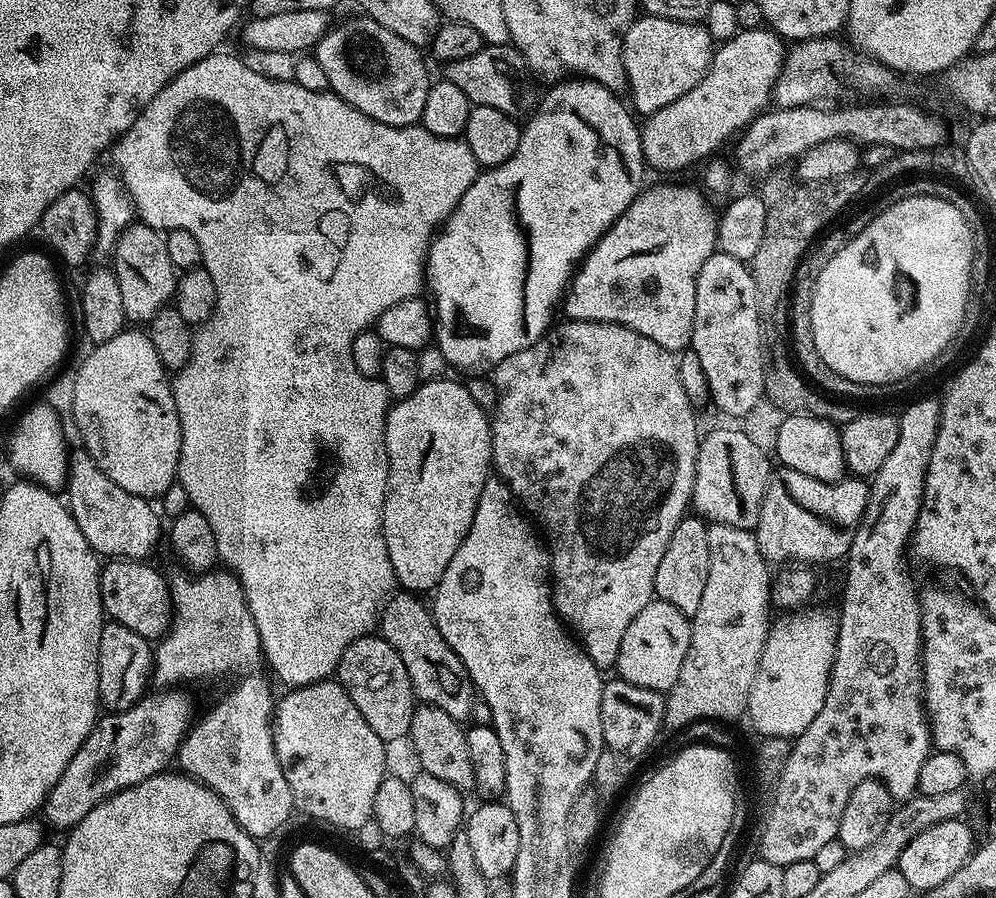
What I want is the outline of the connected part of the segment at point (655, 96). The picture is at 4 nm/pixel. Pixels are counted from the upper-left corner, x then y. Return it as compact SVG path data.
M647 14L633 20L624 36L624 69L628 79L626 92L627 95L632 95L631 107L641 117L647 118L662 110L662 106L670 106L670 102L682 98L686 90L698 86L698 82L707 74L713 51L714 41L703 23L678 22L670 18L654 18Z

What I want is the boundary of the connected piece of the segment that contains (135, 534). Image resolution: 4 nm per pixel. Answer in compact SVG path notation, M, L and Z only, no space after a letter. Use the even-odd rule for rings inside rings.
M77 450L69 455L67 492L66 503L72 511L74 522L78 522L78 530L86 534L86 542L90 542L90 546L101 557L143 561L149 559L148 555L155 550L160 540L161 517L157 509L141 496L122 490L118 482L110 482L110 478L102 474L88 452Z

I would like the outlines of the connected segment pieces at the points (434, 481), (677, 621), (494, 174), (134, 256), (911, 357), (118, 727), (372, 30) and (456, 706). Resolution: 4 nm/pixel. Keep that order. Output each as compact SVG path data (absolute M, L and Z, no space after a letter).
M425 379L404 400L396 400L388 409L388 421L384 427L384 441L388 455L388 493L384 499L384 537L386 550L390 554L390 566L394 566L396 583L401 589L412 594L431 593L440 585L442 574L446 574L446 566L450 566L450 558L458 554L458 546L466 538L470 526L474 522L474 510L478 506L478 494L482 494L482 486L486 486L490 473L493 471L492 462L492 426L489 413L480 409L480 404L456 380L428 380Z
M654 598L646 610L642 610L642 614L630 622L622 638L622 646L618 646L615 671L619 679L661 694L671 692L680 677L682 662L686 662L686 650L690 650L691 637L691 619L684 616L678 606L670 606L670 602Z
M568 78L563 82L556 82L551 85L552 88L544 96L544 101L540 104L540 109L537 110L533 116L532 121L527 125L523 125L520 141L518 142L518 150L514 150L514 154L504 164L499 164L496 168L489 168L481 171L477 176L475 182L470 186L470 190L466 190L466 194L462 194L462 198L458 202L458 206L444 221L442 227L437 231L436 235L432 237L432 245L428 247L428 259L426 261L426 284L430 289L432 287L432 296L436 299L436 308L434 304L434 344L440 347L440 352L444 355L444 360L448 364L453 364L460 372L488 372L488 374L495 373L496 367L502 362L506 362L506 358L510 358L510 354L518 354L518 350L526 350L526 346L530 346L534 342L538 342L544 337L545 332L548 331L552 320L552 307L561 299L562 293L565 291L566 285L569 283L570 277L574 269L579 265L580 261L587 255L589 249L598 243L601 238L608 233L610 226L614 226L614 222L622 215L635 201L636 197L642 191L640 183L644 180L644 172L646 173L646 165L644 162L644 151L642 150L642 142L640 141L640 128L638 127L638 120L630 111L629 105L620 101L621 97L617 93L610 91L606 86L602 86L593 80L585 80L583 78Z
M133 222L118 238L114 253L114 271L118 282L118 291L122 293L122 310L129 325L144 326L159 312L169 307L176 295L178 270L166 254L164 236L157 229L143 222Z
M930 196L906 198L902 202L895 202L888 210L874 217L873 221L866 225L854 239L846 242L846 246L842 246L842 250L838 250L838 254L834 254L834 258L826 262L822 274L818 274L818 282L814 286L812 295L810 322L814 334L814 346L822 362L826 362L830 370L842 374L842 378L847 380L853 380L859 384L887 384L889 386L895 385L895 380L904 380L907 376L914 375L919 368L926 366L928 368L948 348L951 341L958 337L960 327L966 319L968 293L972 291L973 258L974 238L971 236L970 226L966 224L966 219L962 218L961 211L955 206L950 206L950 202Z
M160 690L157 696L145 695L125 712L104 714L97 719L86 742L62 770L62 778L44 799L42 820L49 829L70 830L86 818L102 801L146 778L157 776L177 759L180 743L193 723L192 700L184 690Z
M367 18L359 19L344 20L337 28L336 25L329 27L328 33L315 46L314 55L322 70L326 70L329 89L378 122L395 128L415 125L422 114L422 106L426 106L426 94L430 87L428 68L424 65L425 53L398 38L398 34L386 30L386 26L378 26L378 22Z
M412 594L393 595L385 603L378 621L378 635L385 640L390 646L394 646L396 653L402 658L406 666L406 674L410 674L412 691L417 701L424 704L433 704L438 710L446 710L450 718L461 722L467 721L472 715L472 701L474 699L474 689L472 680L468 677L466 666L454 654L452 647L442 638L442 634L436 626L436 619L432 617L432 609L427 603L423 604L423 599L417 598Z

